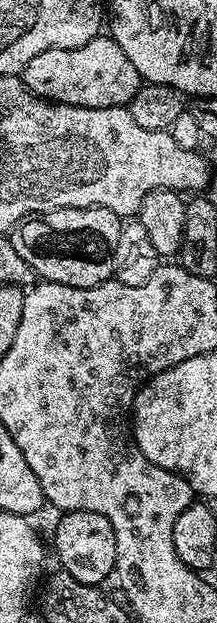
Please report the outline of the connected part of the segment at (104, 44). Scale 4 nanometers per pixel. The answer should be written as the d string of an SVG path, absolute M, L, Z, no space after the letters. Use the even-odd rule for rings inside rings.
M100 34L85 46L54 48L37 54L33 62L23 67L23 84L28 92L50 100L53 104L68 104L78 108L121 108L130 105L141 83L133 62L125 58L125 50L117 46L110 35Z

